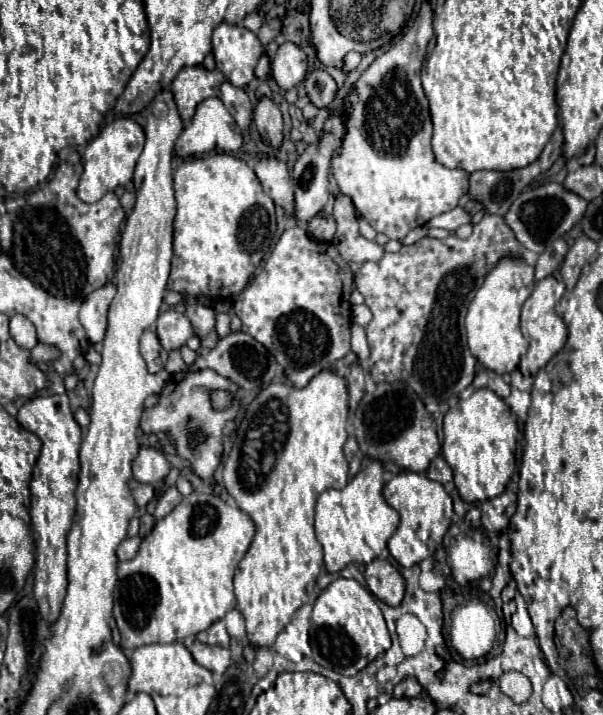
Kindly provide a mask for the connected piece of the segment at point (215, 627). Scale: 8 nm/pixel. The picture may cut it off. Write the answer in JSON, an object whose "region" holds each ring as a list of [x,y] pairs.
{"region":[[[224,620],[214,622],[208,630],[200,632],[196,638],[198,638],[200,642],[204,642],[204,644],[210,644],[210,646],[222,646],[222,648],[228,648],[228,646],[230,646],[230,634],[228,634],[228,630],[226,630]]]}

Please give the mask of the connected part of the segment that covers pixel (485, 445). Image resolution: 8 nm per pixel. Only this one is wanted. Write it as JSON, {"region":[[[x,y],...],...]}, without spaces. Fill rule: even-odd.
{"region":[[[476,390],[470,398],[460,400],[444,416],[444,460],[454,470],[454,484],[466,502],[484,502],[504,492],[516,462],[516,434],[518,426],[512,418],[510,406],[492,390]]]}

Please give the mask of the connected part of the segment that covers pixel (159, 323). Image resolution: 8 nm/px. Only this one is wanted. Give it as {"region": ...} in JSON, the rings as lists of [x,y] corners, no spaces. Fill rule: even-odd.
{"region":[[[166,310],[156,320],[156,336],[166,352],[180,350],[184,342],[192,336],[192,324],[186,314],[176,310]]]}

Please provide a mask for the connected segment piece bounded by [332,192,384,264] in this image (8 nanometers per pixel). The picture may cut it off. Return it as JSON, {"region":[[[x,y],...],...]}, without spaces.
{"region":[[[338,194],[334,200],[334,212],[332,212],[338,230],[332,240],[332,244],[340,250],[340,256],[346,262],[378,262],[384,256],[384,248],[372,240],[366,240],[358,232],[358,214],[352,204],[352,200],[346,194]]]}

